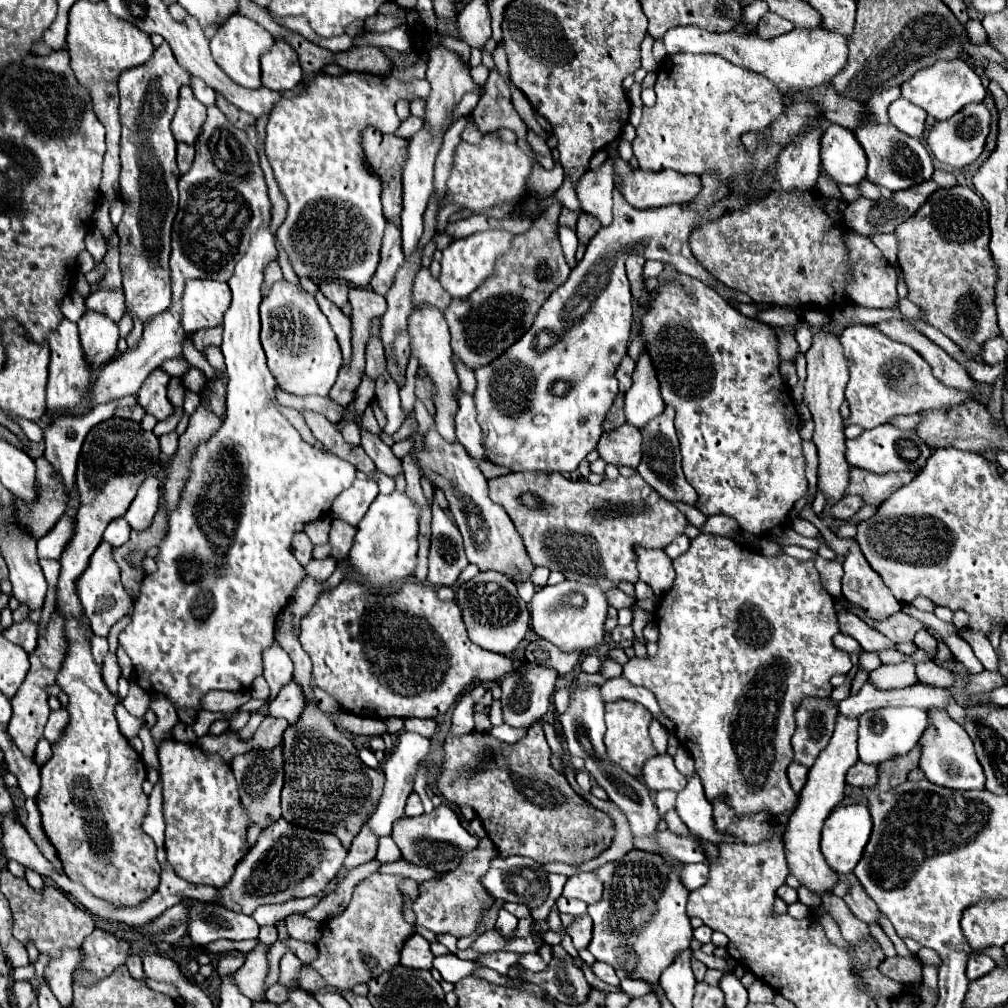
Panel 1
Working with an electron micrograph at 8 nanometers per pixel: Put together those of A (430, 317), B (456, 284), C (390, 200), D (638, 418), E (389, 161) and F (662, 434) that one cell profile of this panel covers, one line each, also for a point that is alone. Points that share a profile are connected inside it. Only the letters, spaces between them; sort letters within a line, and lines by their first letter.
A
B
C E
D
F

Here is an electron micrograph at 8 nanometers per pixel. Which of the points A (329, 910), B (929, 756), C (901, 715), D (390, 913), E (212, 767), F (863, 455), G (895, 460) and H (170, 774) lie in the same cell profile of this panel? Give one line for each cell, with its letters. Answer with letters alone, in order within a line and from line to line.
A
B
C
D
E H
F G

